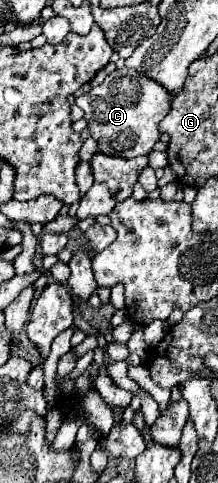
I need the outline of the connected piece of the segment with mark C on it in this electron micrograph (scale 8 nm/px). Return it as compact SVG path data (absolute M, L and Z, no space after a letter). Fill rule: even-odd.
M124 67L110 73L102 85L92 87L88 93L78 97L76 105L84 109L84 119L88 121L86 129L98 143L100 153L132 159L148 155L158 141L158 123L170 111L170 95L162 85L154 83L146 75L136 75L136 71Z

